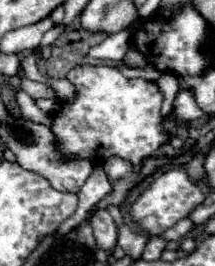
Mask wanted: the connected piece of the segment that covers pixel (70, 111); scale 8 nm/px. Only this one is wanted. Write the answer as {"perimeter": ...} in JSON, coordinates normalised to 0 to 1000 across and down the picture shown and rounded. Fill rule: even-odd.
{"perimeter":[[[363,244],[335,267],[316,267],[307,297],[344,320],[353,357],[316,380],[279,380],[279,410],[242,447],[242,492],[270,523],[270,568],[288,568],[307,598],[419,598],[437,613],[465,613],[540,583],[605,605],[623,620],[623,650],[642,650],[660,635],[670,598],[735,568],[753,545],[791,538],[847,553],[847,523],[800,515],[763,485],[763,432],[744,425],[763,350],[735,335],[726,312],[679,297],[595,297],[558,274],[549,252],[521,244]]]}

